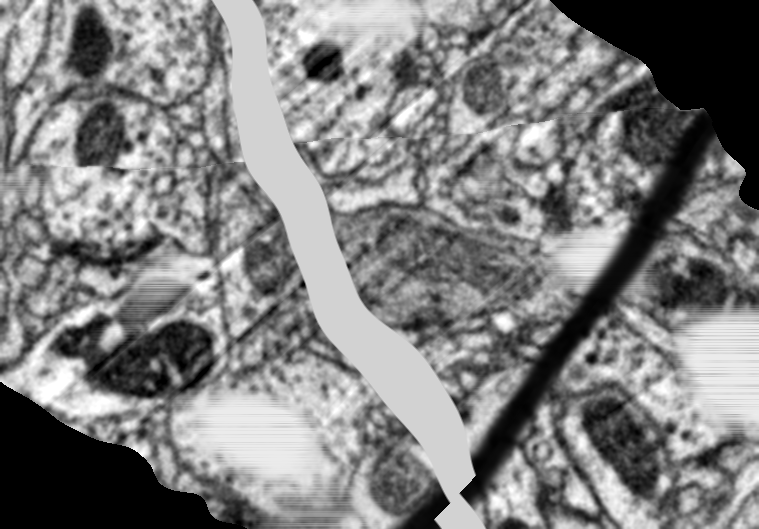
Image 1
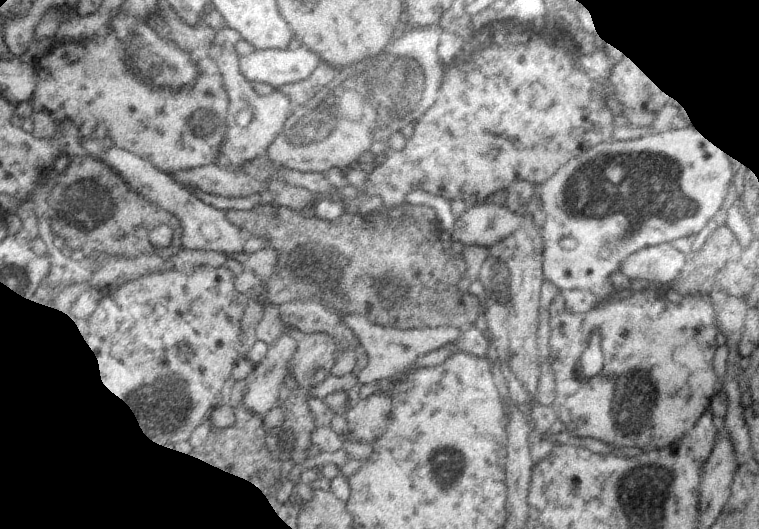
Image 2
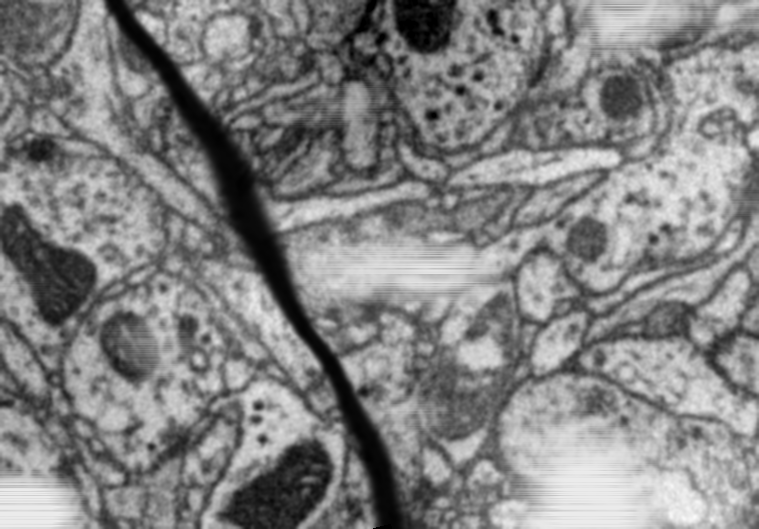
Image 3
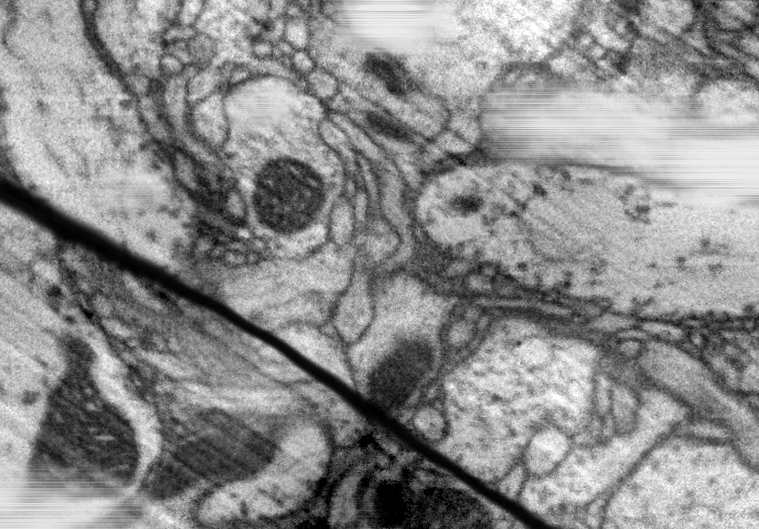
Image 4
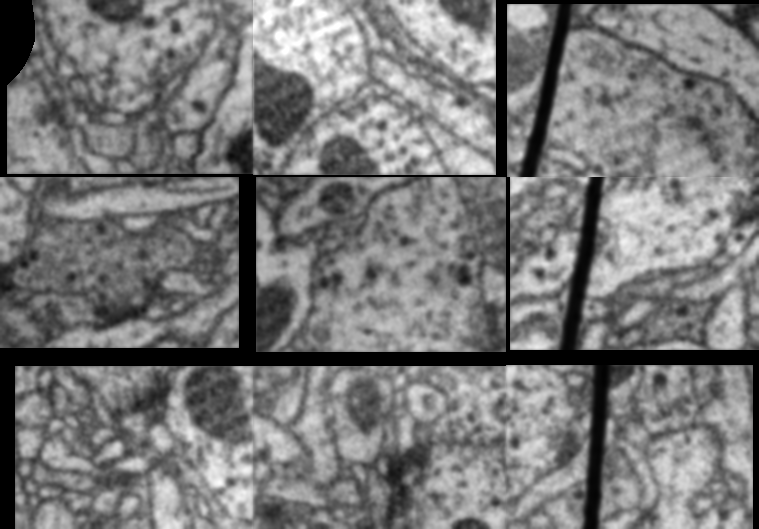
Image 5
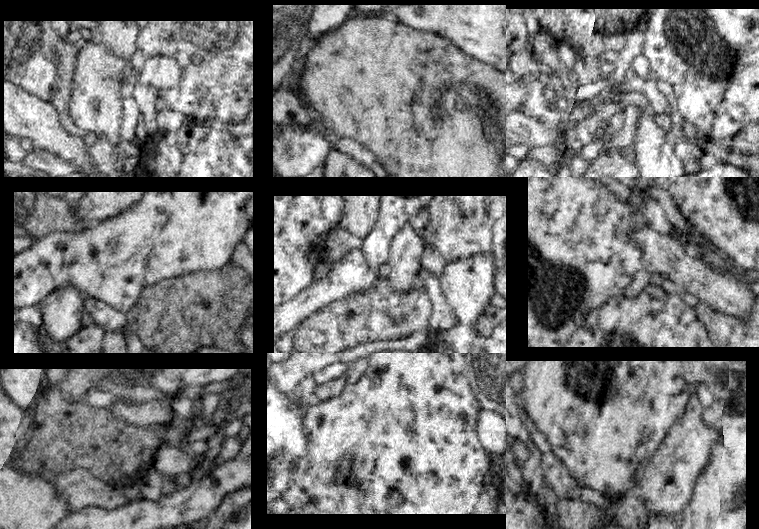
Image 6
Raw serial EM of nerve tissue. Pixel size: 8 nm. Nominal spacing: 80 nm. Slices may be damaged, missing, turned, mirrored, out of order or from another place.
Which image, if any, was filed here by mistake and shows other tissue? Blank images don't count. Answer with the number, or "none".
4

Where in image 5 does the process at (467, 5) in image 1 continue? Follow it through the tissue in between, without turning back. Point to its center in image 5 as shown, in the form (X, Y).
(34, 409)

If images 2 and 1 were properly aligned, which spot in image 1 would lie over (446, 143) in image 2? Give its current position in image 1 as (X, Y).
(332, 414)

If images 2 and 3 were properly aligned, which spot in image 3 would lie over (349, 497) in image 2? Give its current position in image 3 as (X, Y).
(214, 70)

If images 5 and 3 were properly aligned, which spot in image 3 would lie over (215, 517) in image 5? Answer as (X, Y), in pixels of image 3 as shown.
(410, 144)

